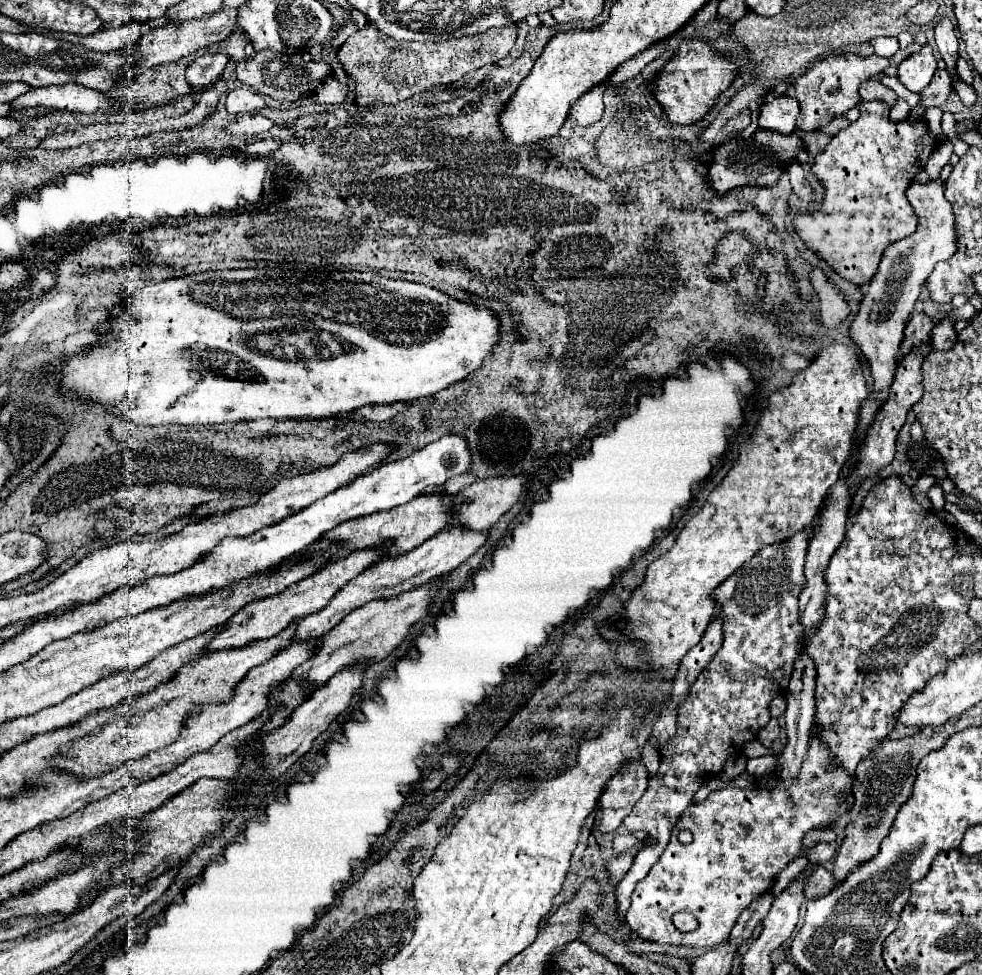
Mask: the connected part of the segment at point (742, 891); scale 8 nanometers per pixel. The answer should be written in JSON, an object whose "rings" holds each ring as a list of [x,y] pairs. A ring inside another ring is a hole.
{"rings":[[[816,737],[810,741],[810,753],[806,753],[798,781],[790,783],[780,779],[778,787],[770,791],[758,787],[724,787],[710,793],[704,803],[690,805],[690,809],[682,813],[664,853],[648,875],[638,881],[632,893],[632,905],[626,911],[626,923],[640,937],[662,943],[690,947],[724,943],[738,913],[742,913],[762,889],[770,889],[770,881],[800,853],[802,825],[806,829],[818,829],[818,809],[834,809],[834,799],[850,799],[850,793],[850,777],[830,765],[826,747]],[[682,829],[692,833],[692,843],[684,845],[678,841]],[[678,911],[692,913],[700,927],[692,933],[678,931],[672,923],[672,915]]]}

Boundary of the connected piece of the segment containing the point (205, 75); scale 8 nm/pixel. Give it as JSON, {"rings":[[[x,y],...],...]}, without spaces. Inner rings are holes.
{"rings":[[[212,53],[212,55],[202,55],[202,57],[194,59],[186,67],[186,79],[188,79],[190,87],[204,89],[204,87],[212,85],[214,81],[218,81],[224,67],[228,65],[228,61],[230,61],[228,53]]]}

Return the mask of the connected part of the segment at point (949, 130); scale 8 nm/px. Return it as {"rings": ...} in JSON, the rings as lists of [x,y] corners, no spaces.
{"rings":[[[943,113],[941,119],[941,127],[950,140],[956,139],[956,137],[958,137],[956,133],[956,121],[951,113]]]}

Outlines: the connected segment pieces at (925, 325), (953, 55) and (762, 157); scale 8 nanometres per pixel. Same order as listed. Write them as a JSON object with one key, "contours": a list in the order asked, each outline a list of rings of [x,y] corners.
{"contours":[[[[918,313],[918,315],[912,315],[908,325],[906,325],[906,331],[904,331],[904,341],[902,341],[902,351],[908,353],[914,345],[918,345],[924,353],[928,353],[928,337],[930,337],[930,329],[934,327],[934,321],[924,315],[924,313]]],[[[948,17],[938,21],[938,25],[934,27],[934,36],[940,55],[946,61],[946,71],[952,75],[958,59],[958,39],[954,35],[954,25]]],[[[758,129],[754,135],[744,137],[742,131],[726,137],[722,143],[712,145],[712,159],[706,163],[706,181],[714,189],[716,195],[724,195],[736,187],[772,187],[778,183],[782,171],[788,169],[790,163],[798,159],[798,155],[806,151],[806,141],[794,131],[790,135],[774,133],[770,129]]]]}

